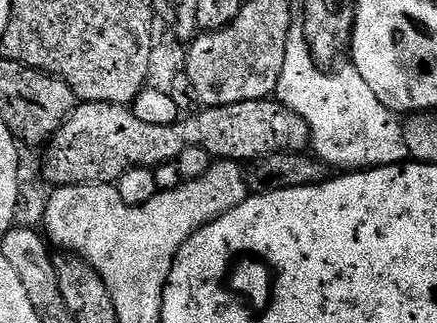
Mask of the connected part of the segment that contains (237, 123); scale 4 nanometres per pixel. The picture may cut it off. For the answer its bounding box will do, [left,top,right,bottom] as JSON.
[41,99,310,186]

